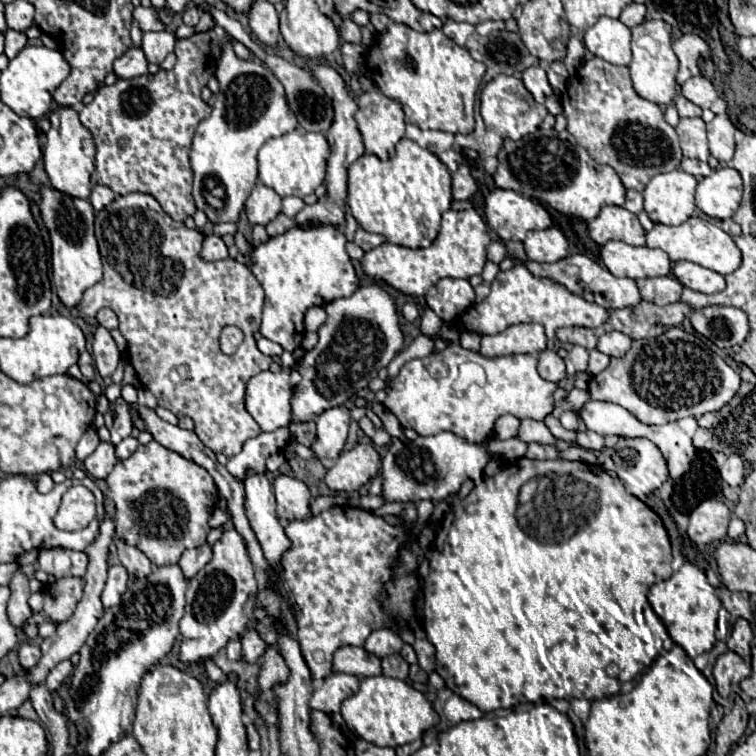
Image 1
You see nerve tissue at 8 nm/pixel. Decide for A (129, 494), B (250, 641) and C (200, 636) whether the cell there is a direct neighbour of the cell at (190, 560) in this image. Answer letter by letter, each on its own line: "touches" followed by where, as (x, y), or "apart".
A: touches (189, 548)
B: apart
C: touches (205, 566)

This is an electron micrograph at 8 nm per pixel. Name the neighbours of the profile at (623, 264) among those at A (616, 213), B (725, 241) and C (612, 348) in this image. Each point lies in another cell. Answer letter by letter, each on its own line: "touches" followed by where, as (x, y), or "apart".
A: touches (622, 242)
B: touches (662, 250)
C: apart

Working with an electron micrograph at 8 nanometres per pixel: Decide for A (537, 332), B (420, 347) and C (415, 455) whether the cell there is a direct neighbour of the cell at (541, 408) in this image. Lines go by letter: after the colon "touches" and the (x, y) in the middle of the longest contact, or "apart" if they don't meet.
A: touches (506, 355)
B: touches (407, 362)
C: touches (454, 434)

